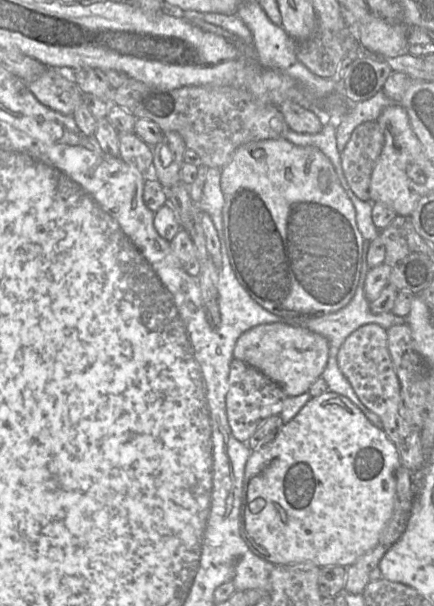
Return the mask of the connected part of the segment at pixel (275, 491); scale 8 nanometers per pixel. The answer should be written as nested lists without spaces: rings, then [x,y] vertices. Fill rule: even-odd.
[[[331,391],[317,397],[311,397],[292,420],[282,425],[272,441],[251,451],[244,474],[240,521],[241,536],[255,555],[274,565],[313,563],[318,567],[349,567],[377,545],[386,523],[393,514],[396,502],[394,472],[399,466],[401,466],[401,460],[394,443],[388,438],[384,430],[373,425],[348,398]]]

